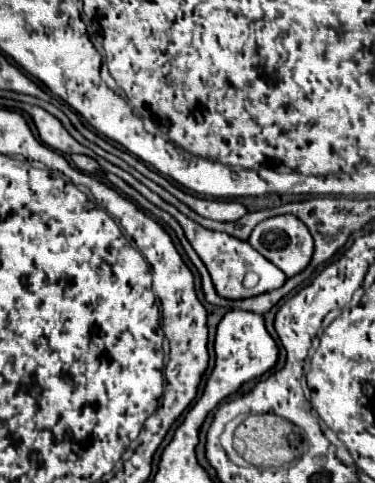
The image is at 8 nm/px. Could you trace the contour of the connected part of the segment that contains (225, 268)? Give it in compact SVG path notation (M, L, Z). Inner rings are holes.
M121 169L111 171L111 173L119 175L125 183L129 183L129 185L131 185L133 189L137 189L141 195L145 195L145 199L149 199L153 205L161 207L163 211L169 211L169 215L173 215L173 217L179 221L179 225L183 227L183 231L185 231L185 235L187 235L191 247L197 251L197 255L199 255L201 261L205 263L205 267L207 267L207 271L209 271L209 275L211 275L211 279L213 279L215 291L217 291L221 297L225 297L225 299L247 299L247 297L257 297L257 295L263 295L265 291L273 291L273 289L279 289L279 287L285 285L287 275L285 275L279 267L275 267L273 263L269 263L261 253L257 253L247 241L239 241L239 239L235 239L235 237L231 237L231 235L227 235L227 233L213 233L213 231L205 229L205 227L197 225L195 221L187 219L187 217L185 217L183 213L179 213L173 205L165 203L159 195L155 195L153 191L149 191L145 185L141 185L141 183L139 183L135 177L131 177L129 173L125 173L125 171L121 171ZM247 271L259 273L259 285L257 285L255 289L245 289L243 283L241 283Z

